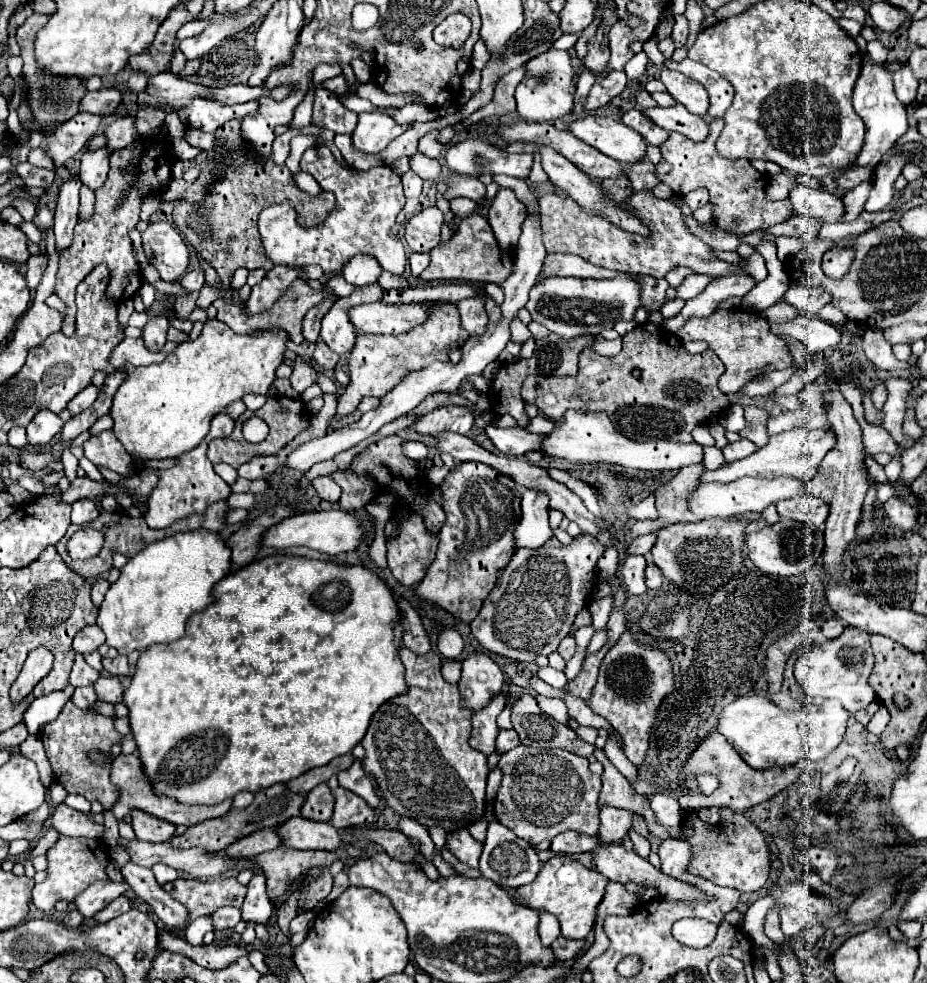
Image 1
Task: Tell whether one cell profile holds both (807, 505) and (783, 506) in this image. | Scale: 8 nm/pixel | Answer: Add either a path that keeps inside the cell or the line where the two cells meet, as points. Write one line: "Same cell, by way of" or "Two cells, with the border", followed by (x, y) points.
Same cell, by way of (795, 502)

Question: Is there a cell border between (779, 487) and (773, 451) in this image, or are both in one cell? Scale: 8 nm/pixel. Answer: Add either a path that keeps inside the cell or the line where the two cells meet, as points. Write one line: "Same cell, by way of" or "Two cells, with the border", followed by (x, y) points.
Two cells, with the border (698, 485), (711, 485), (711, 483), (730, 484), (730, 482), (738, 481), (740, 478), (753, 476), (769, 479), (791, 476), (805, 480), (809, 485)

